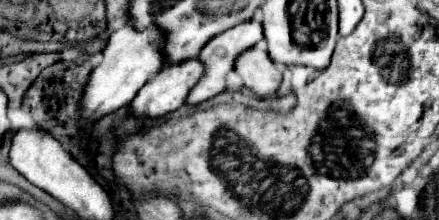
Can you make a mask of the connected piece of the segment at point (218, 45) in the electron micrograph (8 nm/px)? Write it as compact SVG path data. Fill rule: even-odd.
M252 17L252 21L242 21L242 23L234 25L232 29L228 29L228 31L218 33L216 37L212 37L212 41L208 41L208 45L204 45L204 49L200 51L200 61L204 63L204 77L202 77L202 79L198 81L198 85L190 91L186 103L188 103L188 105L198 105L198 103L202 103L202 101L206 101L206 99L212 99L212 97L218 95L220 91L224 91L224 87L226 87L226 81L224 81L224 79L226 79L226 73L234 69L236 57L238 57L242 51L254 47L262 37L264 37L262 25L260 25L260 21L254 19L254 17Z

